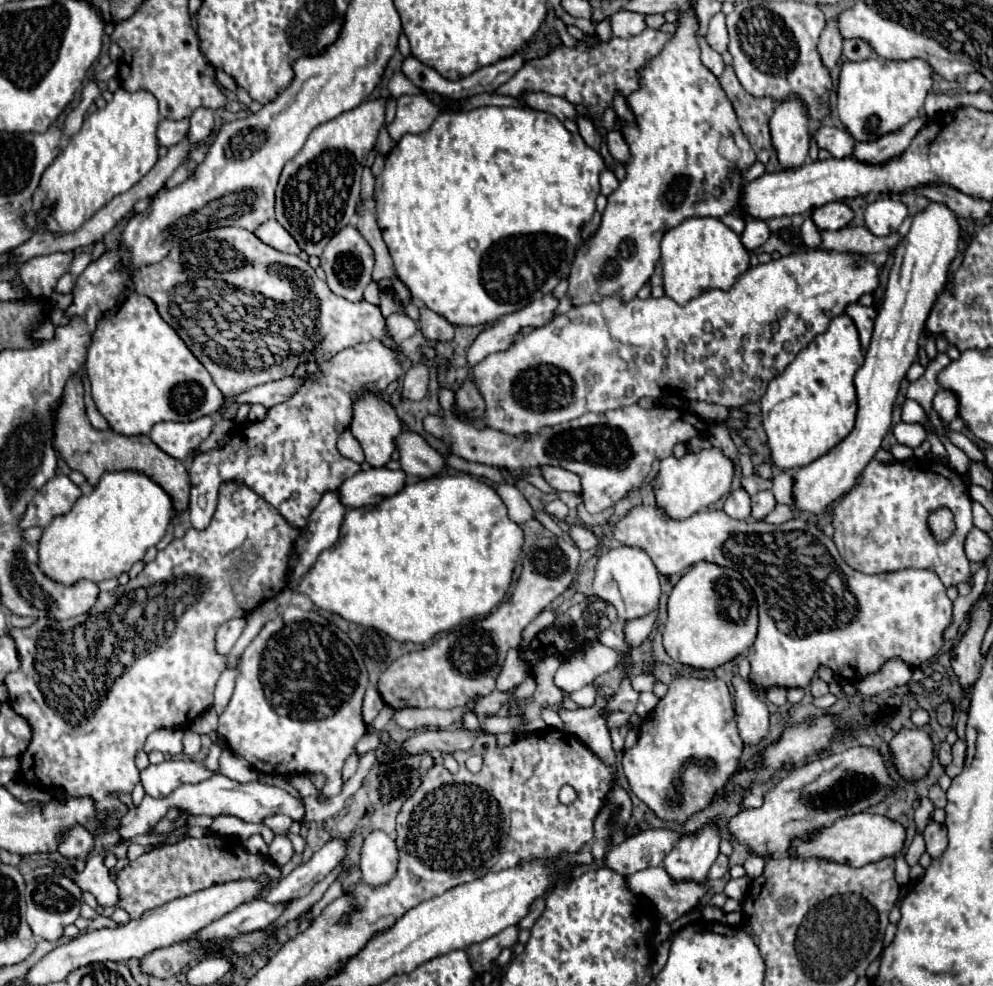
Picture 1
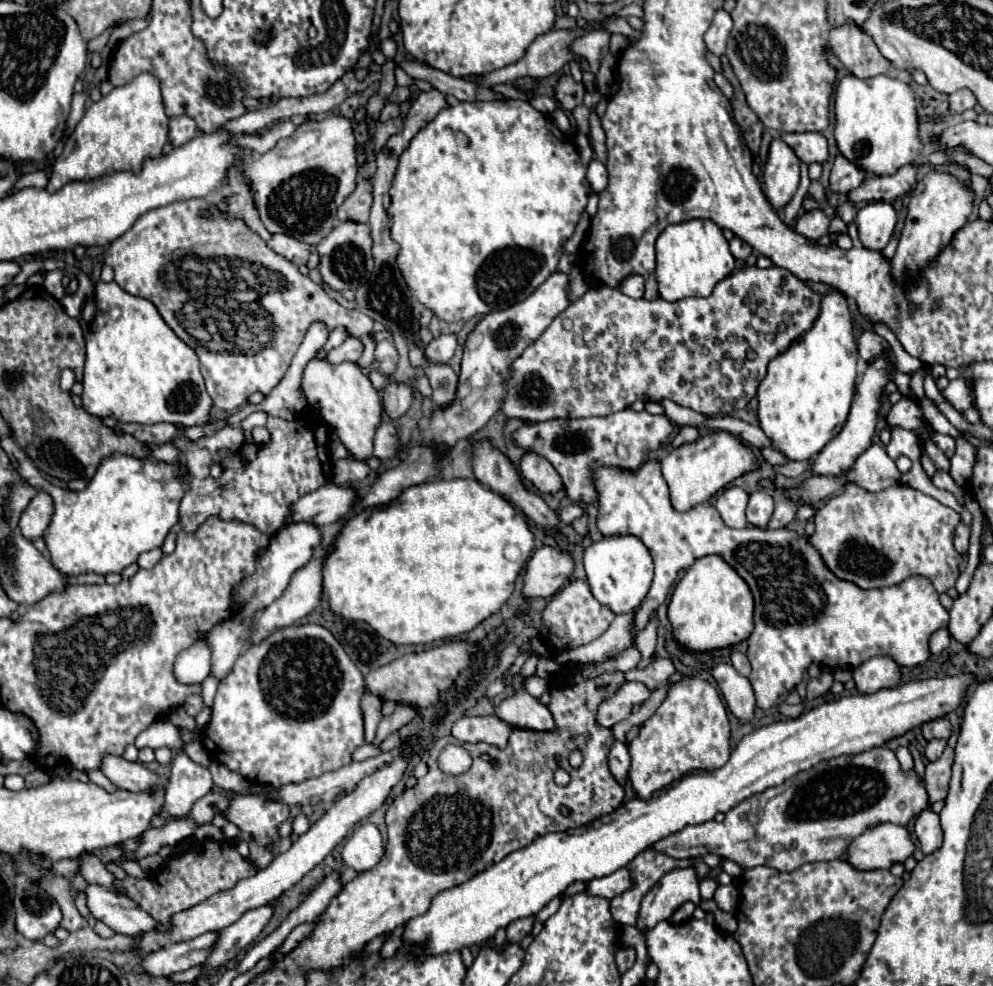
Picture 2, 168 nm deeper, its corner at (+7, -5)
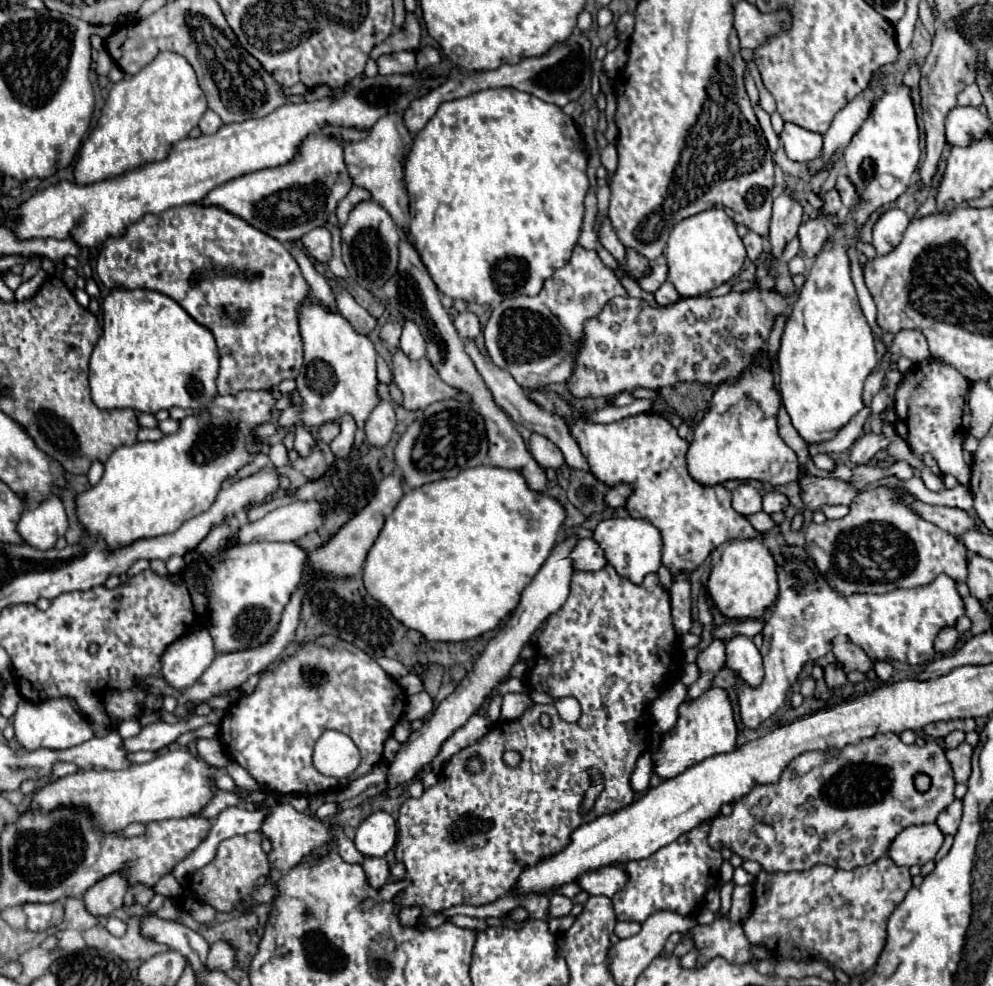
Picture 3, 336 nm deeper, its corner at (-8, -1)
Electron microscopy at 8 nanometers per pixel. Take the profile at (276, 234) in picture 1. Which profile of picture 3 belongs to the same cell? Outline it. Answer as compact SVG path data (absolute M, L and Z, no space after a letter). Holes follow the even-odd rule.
M316 228L302 238L304 248L318 262L328 262L332 258L332 236L326 228Z

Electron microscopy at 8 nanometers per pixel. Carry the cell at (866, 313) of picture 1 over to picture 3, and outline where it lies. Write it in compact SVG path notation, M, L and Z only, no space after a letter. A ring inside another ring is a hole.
M900 330L890 350L892 350L892 360L898 360L898 356L906 356L916 364L922 362L924 358L930 358L926 336L920 330Z

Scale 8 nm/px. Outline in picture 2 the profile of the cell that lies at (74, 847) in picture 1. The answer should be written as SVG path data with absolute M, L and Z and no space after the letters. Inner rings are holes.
M91 852L89 858L77 858L77 860L79 860L79 874L87 882L97 882L97 884L105 886L107 890L115 890L115 886L113 886L113 874L105 870L103 862L99 860L99 856L95 852Z

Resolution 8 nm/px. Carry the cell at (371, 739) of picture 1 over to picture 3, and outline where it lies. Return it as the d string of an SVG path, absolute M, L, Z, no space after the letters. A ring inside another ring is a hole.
M422 690L418 694L408 696L404 718L410 720L410 722L412 720L420 720L420 718L426 718L432 710L434 710L434 700L430 698L430 694L426 690Z

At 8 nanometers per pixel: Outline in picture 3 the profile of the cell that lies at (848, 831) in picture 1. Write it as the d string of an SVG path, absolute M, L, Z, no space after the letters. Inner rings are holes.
M936 824L910 826L896 836L896 842L892 842L892 850L888 852L888 856L898 866L922 866L928 860L934 860L942 842L944 834Z

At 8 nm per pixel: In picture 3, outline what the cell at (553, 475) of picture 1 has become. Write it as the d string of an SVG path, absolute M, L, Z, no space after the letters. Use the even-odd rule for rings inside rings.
M532 432L530 436L530 452L542 468L558 470L564 464L564 456L560 454L560 448L538 432Z

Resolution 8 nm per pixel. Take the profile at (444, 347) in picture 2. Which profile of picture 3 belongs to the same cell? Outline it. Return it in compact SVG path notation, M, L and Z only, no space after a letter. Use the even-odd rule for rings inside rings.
M460 312L454 318L454 326L460 334L460 338L476 338L480 334L480 324L474 312Z

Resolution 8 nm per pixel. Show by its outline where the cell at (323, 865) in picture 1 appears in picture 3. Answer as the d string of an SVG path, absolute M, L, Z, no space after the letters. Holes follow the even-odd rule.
M216 942L210 946L210 954L206 960L208 968L216 968L216 970L230 970L236 964L236 956L234 956L234 948L228 942Z

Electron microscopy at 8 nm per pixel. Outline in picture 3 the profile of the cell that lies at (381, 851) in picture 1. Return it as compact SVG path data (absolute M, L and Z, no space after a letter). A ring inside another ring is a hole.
M372 812L356 828L356 848L364 856L386 856L396 844L396 822L388 812Z

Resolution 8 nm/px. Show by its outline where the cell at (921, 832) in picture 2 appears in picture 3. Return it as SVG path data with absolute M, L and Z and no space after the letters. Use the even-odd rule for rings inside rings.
M956 798L946 810L940 812L936 824L944 834L956 834L962 818L962 798Z

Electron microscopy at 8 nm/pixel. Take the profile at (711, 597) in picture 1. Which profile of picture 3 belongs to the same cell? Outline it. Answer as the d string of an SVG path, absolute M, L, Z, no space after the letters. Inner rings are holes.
M738 538L726 542L712 558L704 588L718 610L728 618L760 618L778 596L776 564L762 538Z

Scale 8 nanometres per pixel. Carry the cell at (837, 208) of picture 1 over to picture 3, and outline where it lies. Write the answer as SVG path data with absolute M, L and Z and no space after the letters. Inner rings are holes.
M812 218L812 220L804 222L798 230L802 254L808 258L816 256L828 242L828 234L830 234L830 224L824 218Z

